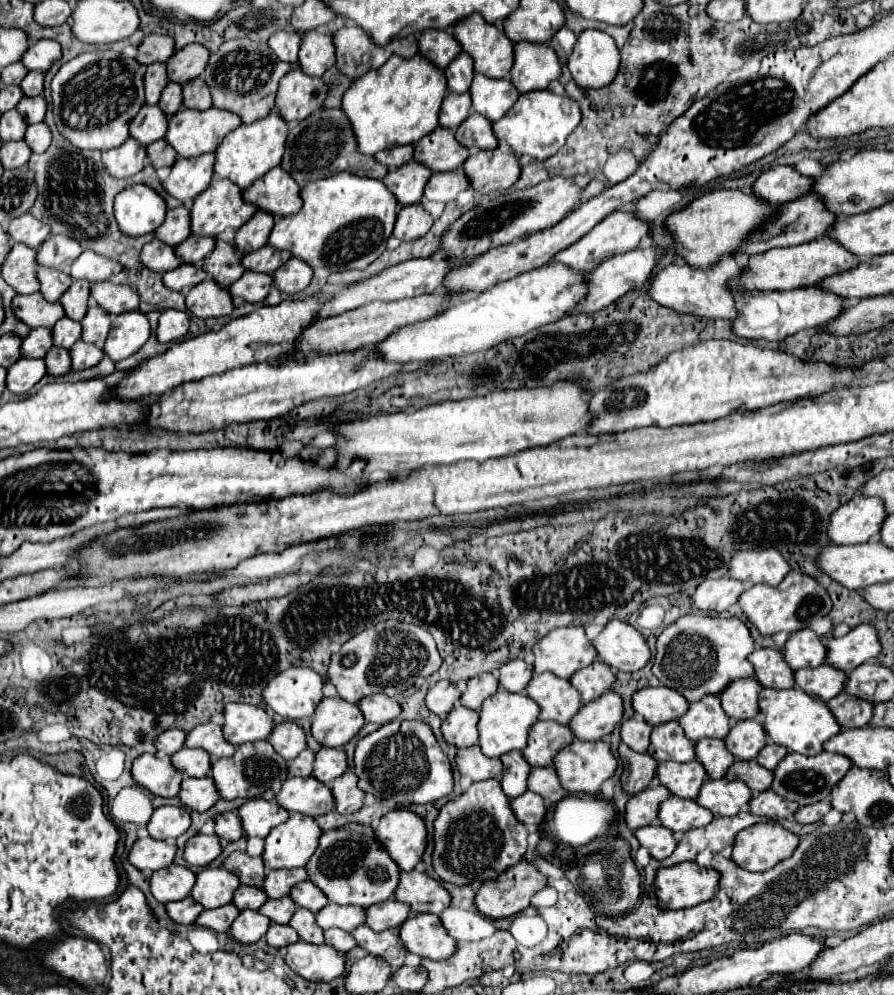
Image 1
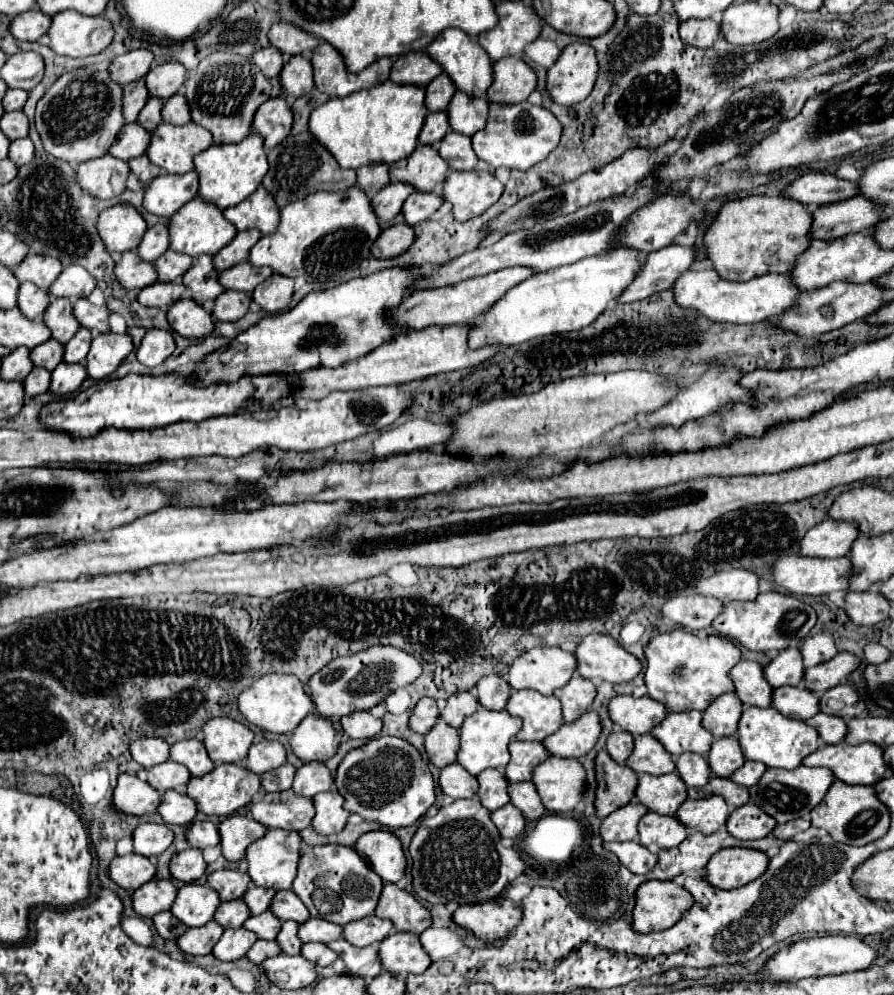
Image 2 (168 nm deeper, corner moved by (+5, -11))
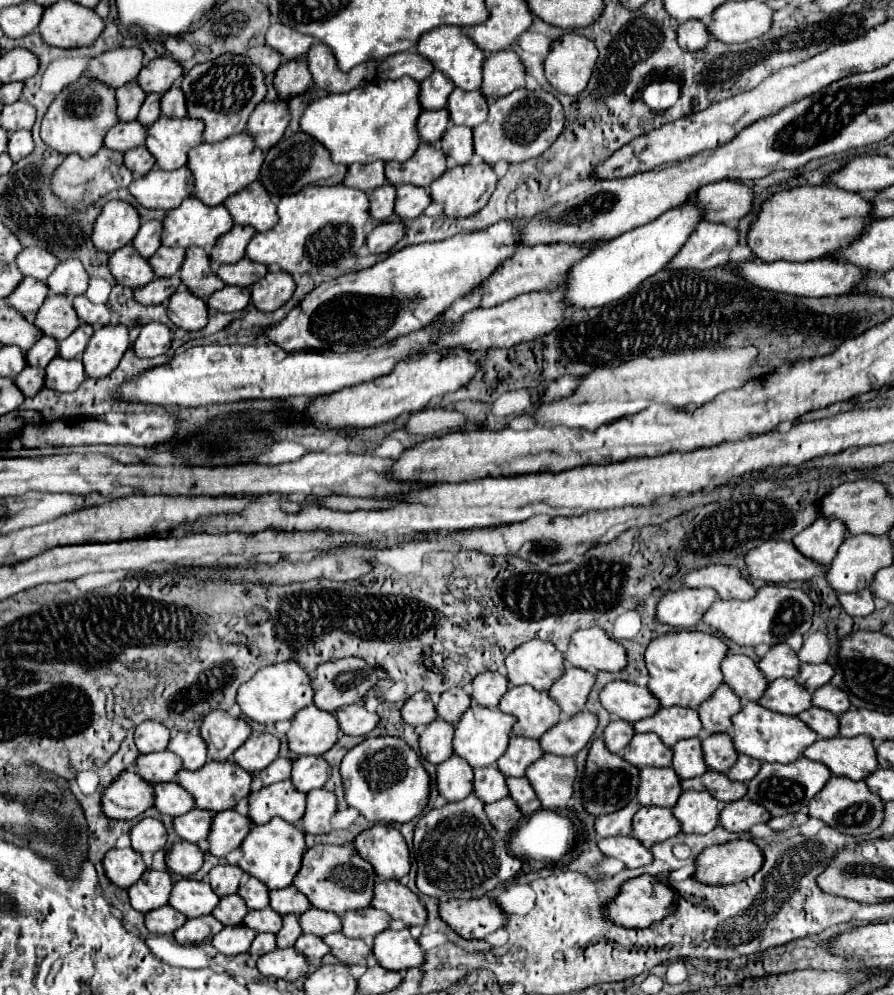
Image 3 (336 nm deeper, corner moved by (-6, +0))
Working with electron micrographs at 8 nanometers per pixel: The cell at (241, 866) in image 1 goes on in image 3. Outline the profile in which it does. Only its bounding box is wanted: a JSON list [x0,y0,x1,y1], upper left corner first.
[208,866,242,898]

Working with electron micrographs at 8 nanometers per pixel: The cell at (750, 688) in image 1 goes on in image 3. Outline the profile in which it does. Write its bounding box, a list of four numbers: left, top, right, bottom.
[698,684,742,734]

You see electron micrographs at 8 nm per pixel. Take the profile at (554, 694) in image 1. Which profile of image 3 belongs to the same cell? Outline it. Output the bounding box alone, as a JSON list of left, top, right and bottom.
[500,686,562,738]

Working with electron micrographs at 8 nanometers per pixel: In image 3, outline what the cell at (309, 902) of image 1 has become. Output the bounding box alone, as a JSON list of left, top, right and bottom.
[270,886,310,916]

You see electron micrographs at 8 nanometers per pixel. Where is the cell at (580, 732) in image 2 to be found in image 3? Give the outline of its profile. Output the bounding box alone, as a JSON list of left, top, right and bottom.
[540,712,598,756]

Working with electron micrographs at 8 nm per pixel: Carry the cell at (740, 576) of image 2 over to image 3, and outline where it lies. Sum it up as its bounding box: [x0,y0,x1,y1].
[684,566,756,600]

